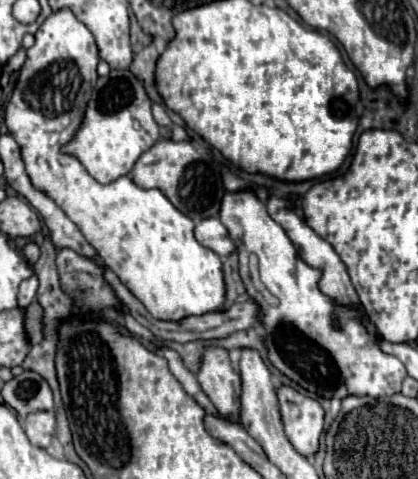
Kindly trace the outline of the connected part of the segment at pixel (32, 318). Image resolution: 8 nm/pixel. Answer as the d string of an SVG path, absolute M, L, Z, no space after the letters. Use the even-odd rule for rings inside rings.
M38 300L26 308L26 334L30 334L30 344L40 344L44 340L44 308Z

